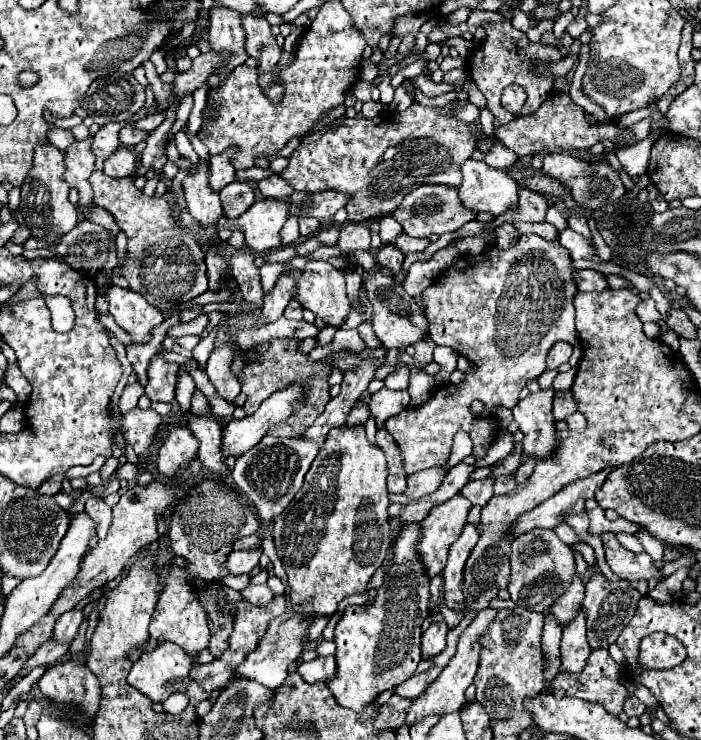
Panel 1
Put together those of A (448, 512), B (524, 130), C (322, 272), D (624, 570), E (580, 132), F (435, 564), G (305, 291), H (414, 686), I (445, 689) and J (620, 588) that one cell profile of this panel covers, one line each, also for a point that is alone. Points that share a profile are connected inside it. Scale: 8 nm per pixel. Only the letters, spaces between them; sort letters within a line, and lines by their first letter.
A F
B E
C G
D
H
I
J

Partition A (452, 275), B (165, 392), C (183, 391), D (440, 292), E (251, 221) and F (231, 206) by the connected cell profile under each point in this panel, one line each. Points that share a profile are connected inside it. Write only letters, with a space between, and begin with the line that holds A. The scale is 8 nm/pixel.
A D
B
C
E
F

